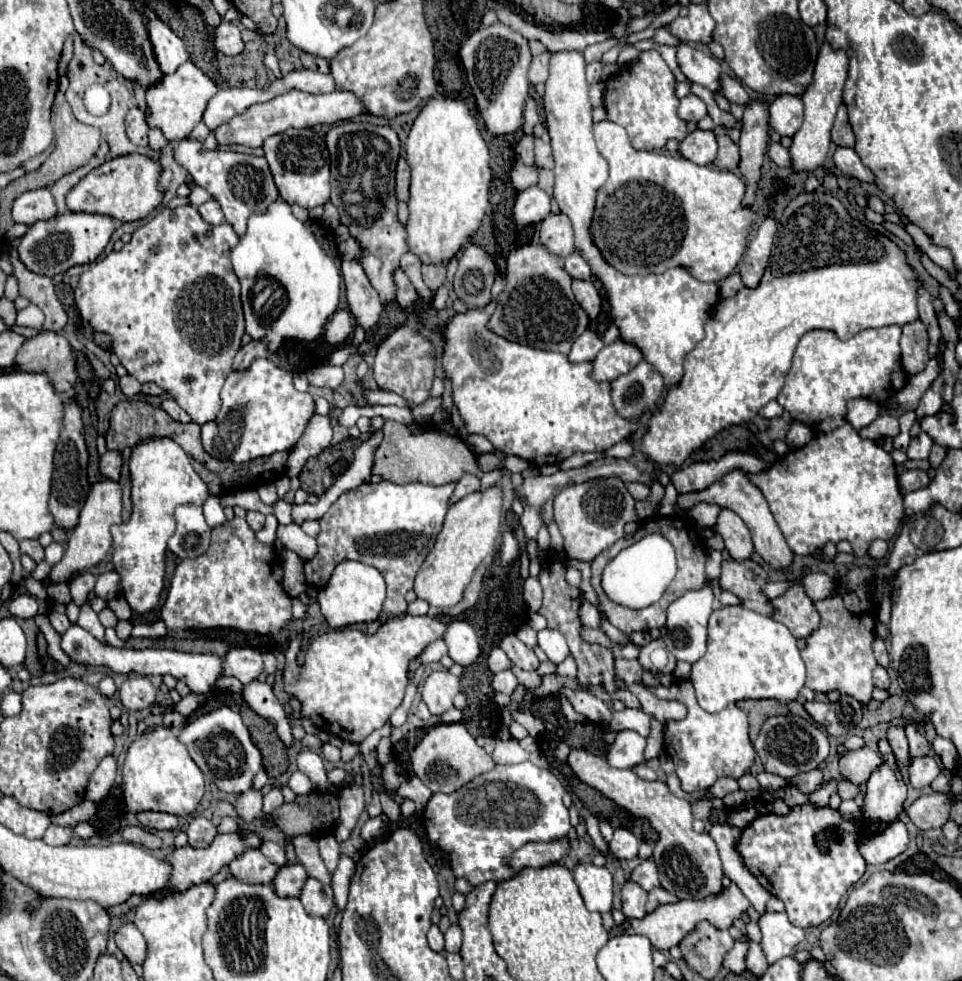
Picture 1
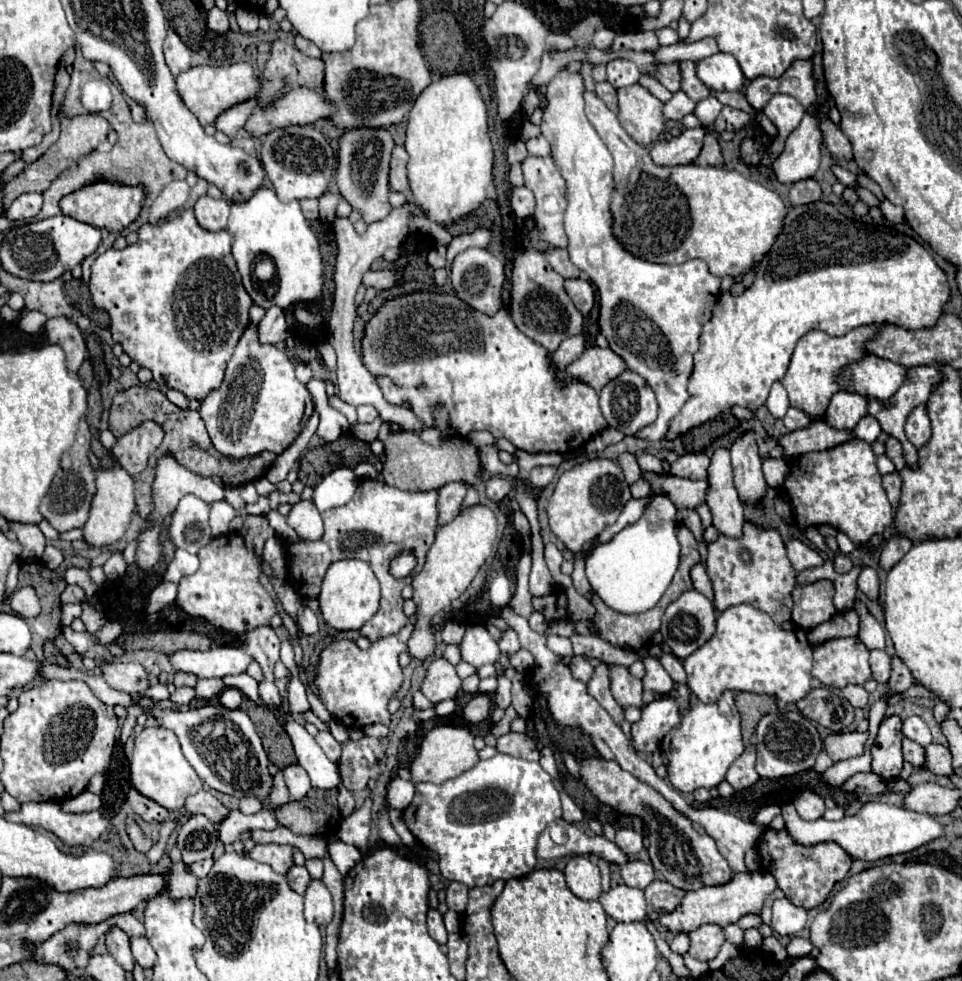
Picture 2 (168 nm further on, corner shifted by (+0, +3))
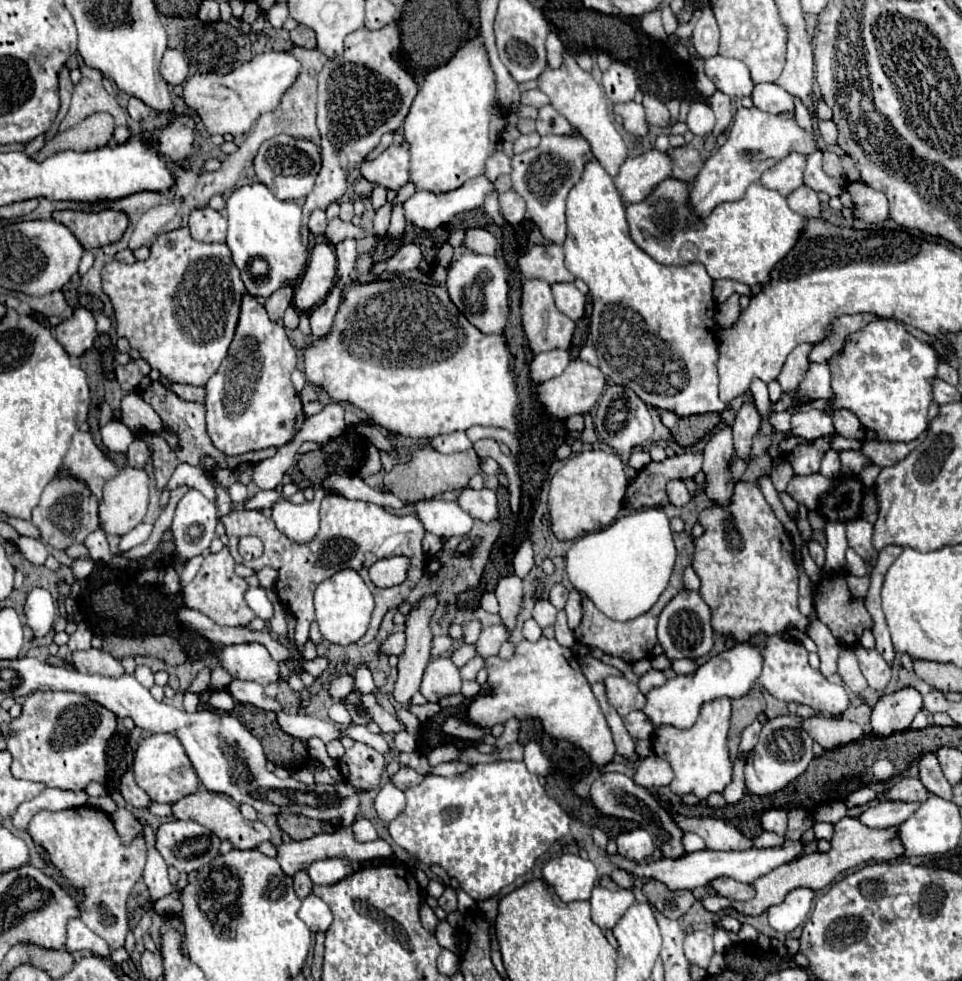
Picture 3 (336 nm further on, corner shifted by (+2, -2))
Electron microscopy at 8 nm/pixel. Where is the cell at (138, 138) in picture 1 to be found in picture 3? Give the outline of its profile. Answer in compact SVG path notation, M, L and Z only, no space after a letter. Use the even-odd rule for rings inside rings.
M130 97L130 101L128 101L128 113L130 113L130 117L134 121L142 121L142 119L146 119L150 115L150 107L144 105L142 101L138 101L136 97Z

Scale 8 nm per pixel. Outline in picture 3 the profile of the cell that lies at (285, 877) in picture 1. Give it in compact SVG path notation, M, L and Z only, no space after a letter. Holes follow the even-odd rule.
M298 871L292 879L294 879L294 891L296 891L296 895L300 899L304 899L306 895L312 893L312 881L310 881L310 877L308 877L306 871Z

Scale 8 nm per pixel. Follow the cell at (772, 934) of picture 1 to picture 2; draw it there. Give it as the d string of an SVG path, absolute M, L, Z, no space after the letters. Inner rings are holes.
M778 898L772 904L772 928L780 936L794 936L806 926L808 910L792 904L788 898Z

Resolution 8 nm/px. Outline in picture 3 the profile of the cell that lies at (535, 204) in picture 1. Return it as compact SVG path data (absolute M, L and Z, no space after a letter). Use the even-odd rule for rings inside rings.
M506 191L506 193L500 193L500 211L510 225L518 225L524 219L526 203L516 191Z

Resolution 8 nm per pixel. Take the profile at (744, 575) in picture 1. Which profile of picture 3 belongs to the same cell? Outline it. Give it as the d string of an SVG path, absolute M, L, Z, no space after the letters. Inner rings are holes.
M736 483L728 507L708 507L700 513L706 533L696 539L692 567L702 587L700 595L712 609L714 631L746 641L750 633L782 633L790 623L800 629L798 569L790 533L772 513L762 491L754 483Z

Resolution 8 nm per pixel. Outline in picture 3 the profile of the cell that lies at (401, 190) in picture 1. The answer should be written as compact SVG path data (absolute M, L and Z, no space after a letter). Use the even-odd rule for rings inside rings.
M390 145L374 161L362 163L360 171L368 181L384 189L400 189L408 183L410 153L402 145Z

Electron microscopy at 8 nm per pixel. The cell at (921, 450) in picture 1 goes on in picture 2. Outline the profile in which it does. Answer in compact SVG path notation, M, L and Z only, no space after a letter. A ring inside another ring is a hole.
M926 404L916 406L906 418L906 438L916 446L924 446L930 438L930 418Z

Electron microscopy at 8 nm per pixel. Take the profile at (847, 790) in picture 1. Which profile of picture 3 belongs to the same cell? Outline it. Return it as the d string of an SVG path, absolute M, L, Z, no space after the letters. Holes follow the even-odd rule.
M904 777L904 779L896 781L894 787L884 793L884 797L892 799L892 801L924 801L928 797L928 793L918 779Z

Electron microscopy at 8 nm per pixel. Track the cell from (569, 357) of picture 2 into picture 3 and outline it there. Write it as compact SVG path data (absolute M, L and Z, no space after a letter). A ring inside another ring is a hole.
M552 349L544 351L534 357L530 363L530 377L532 383L544 383L552 377L558 377L564 373L564 369L570 363L570 351L568 349Z

